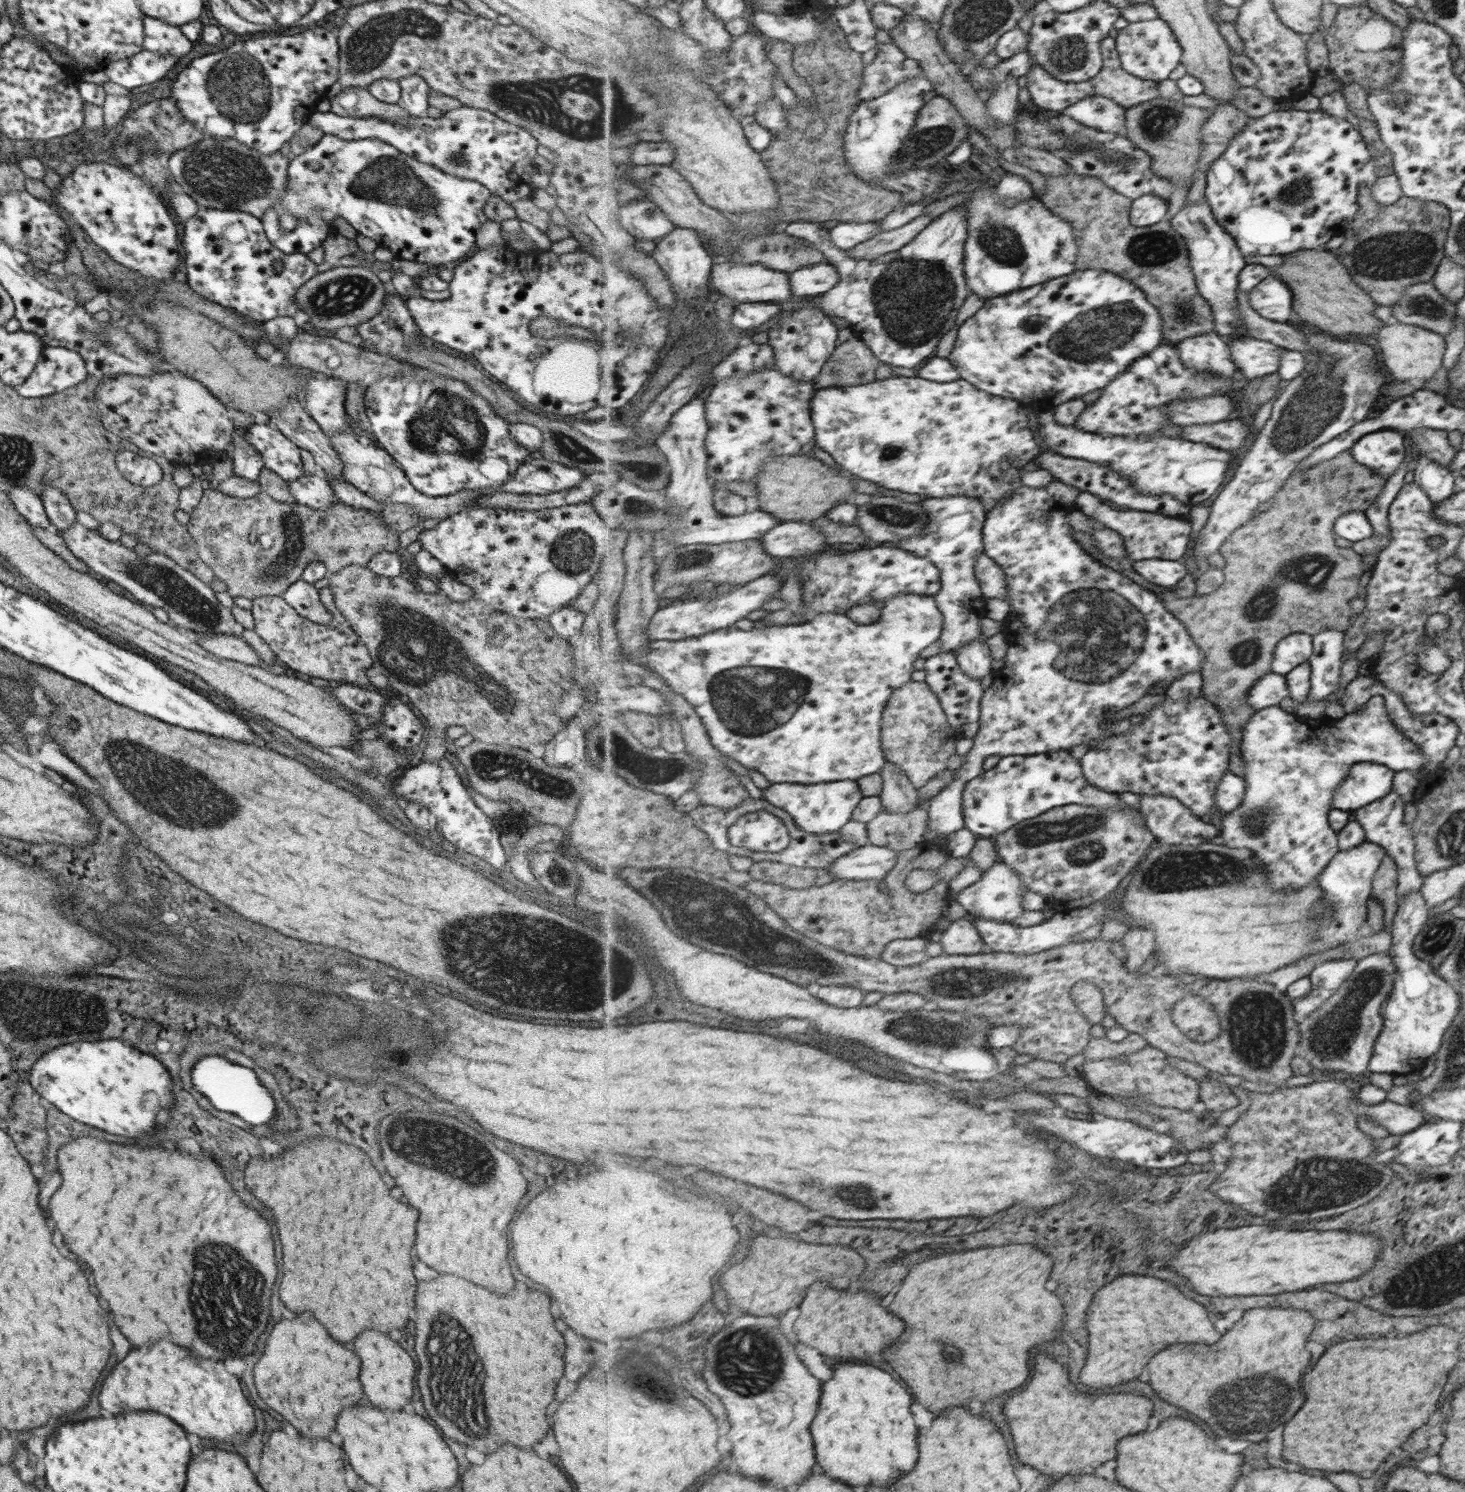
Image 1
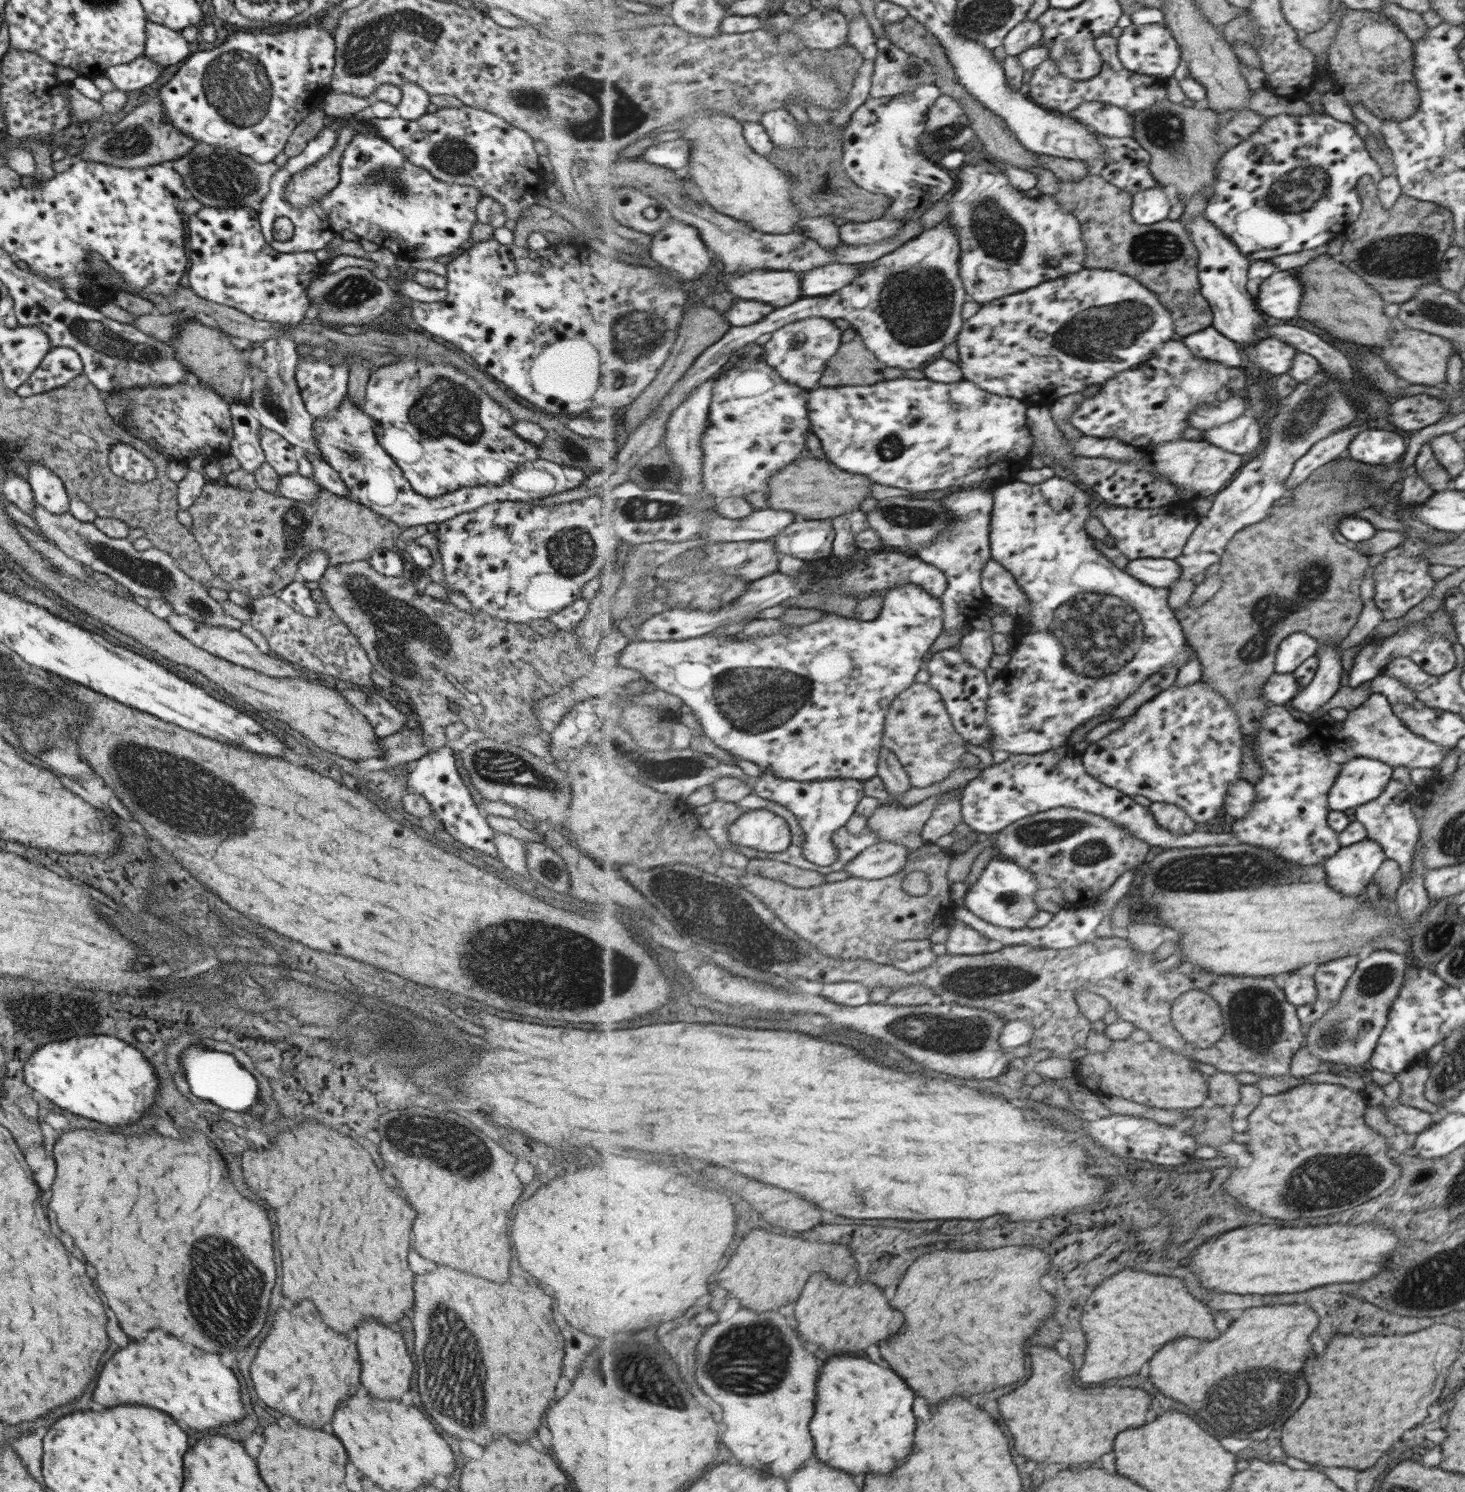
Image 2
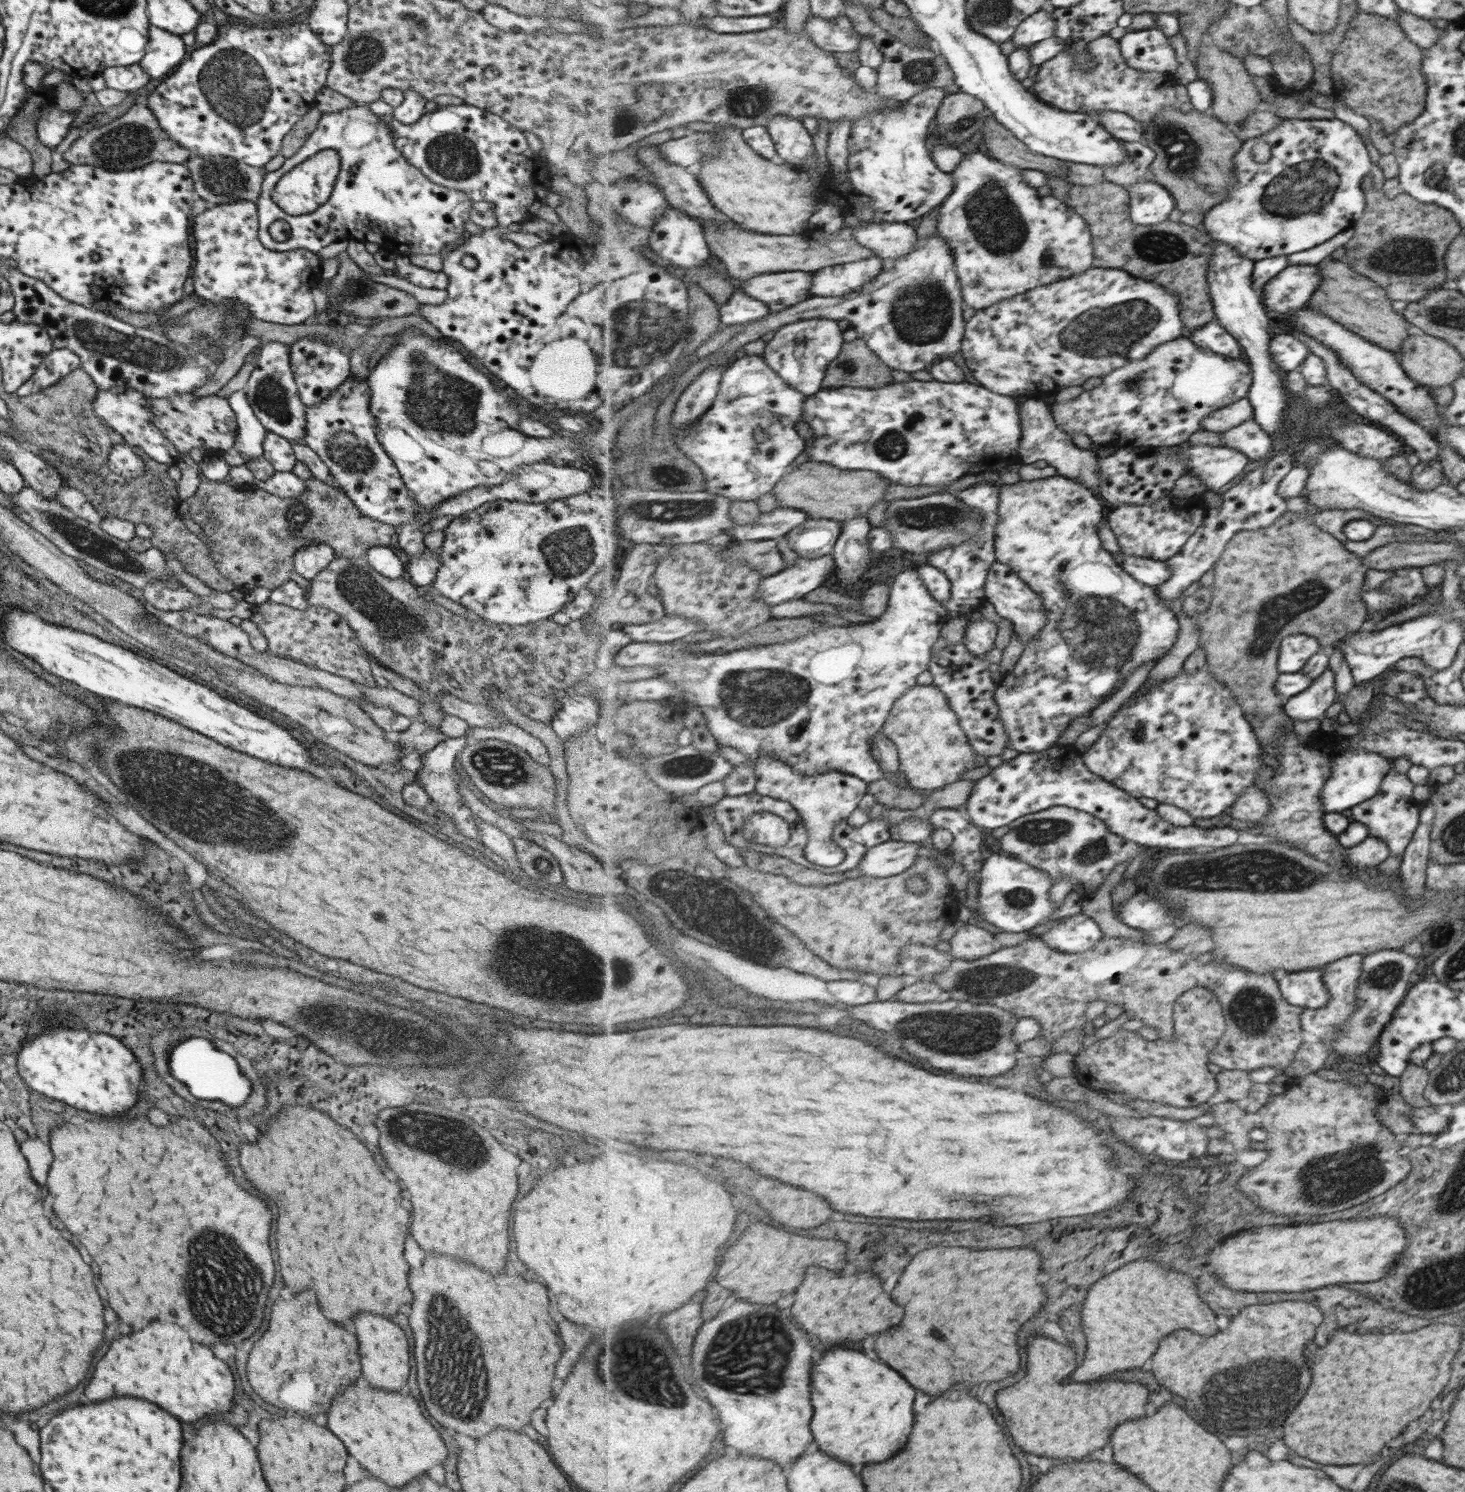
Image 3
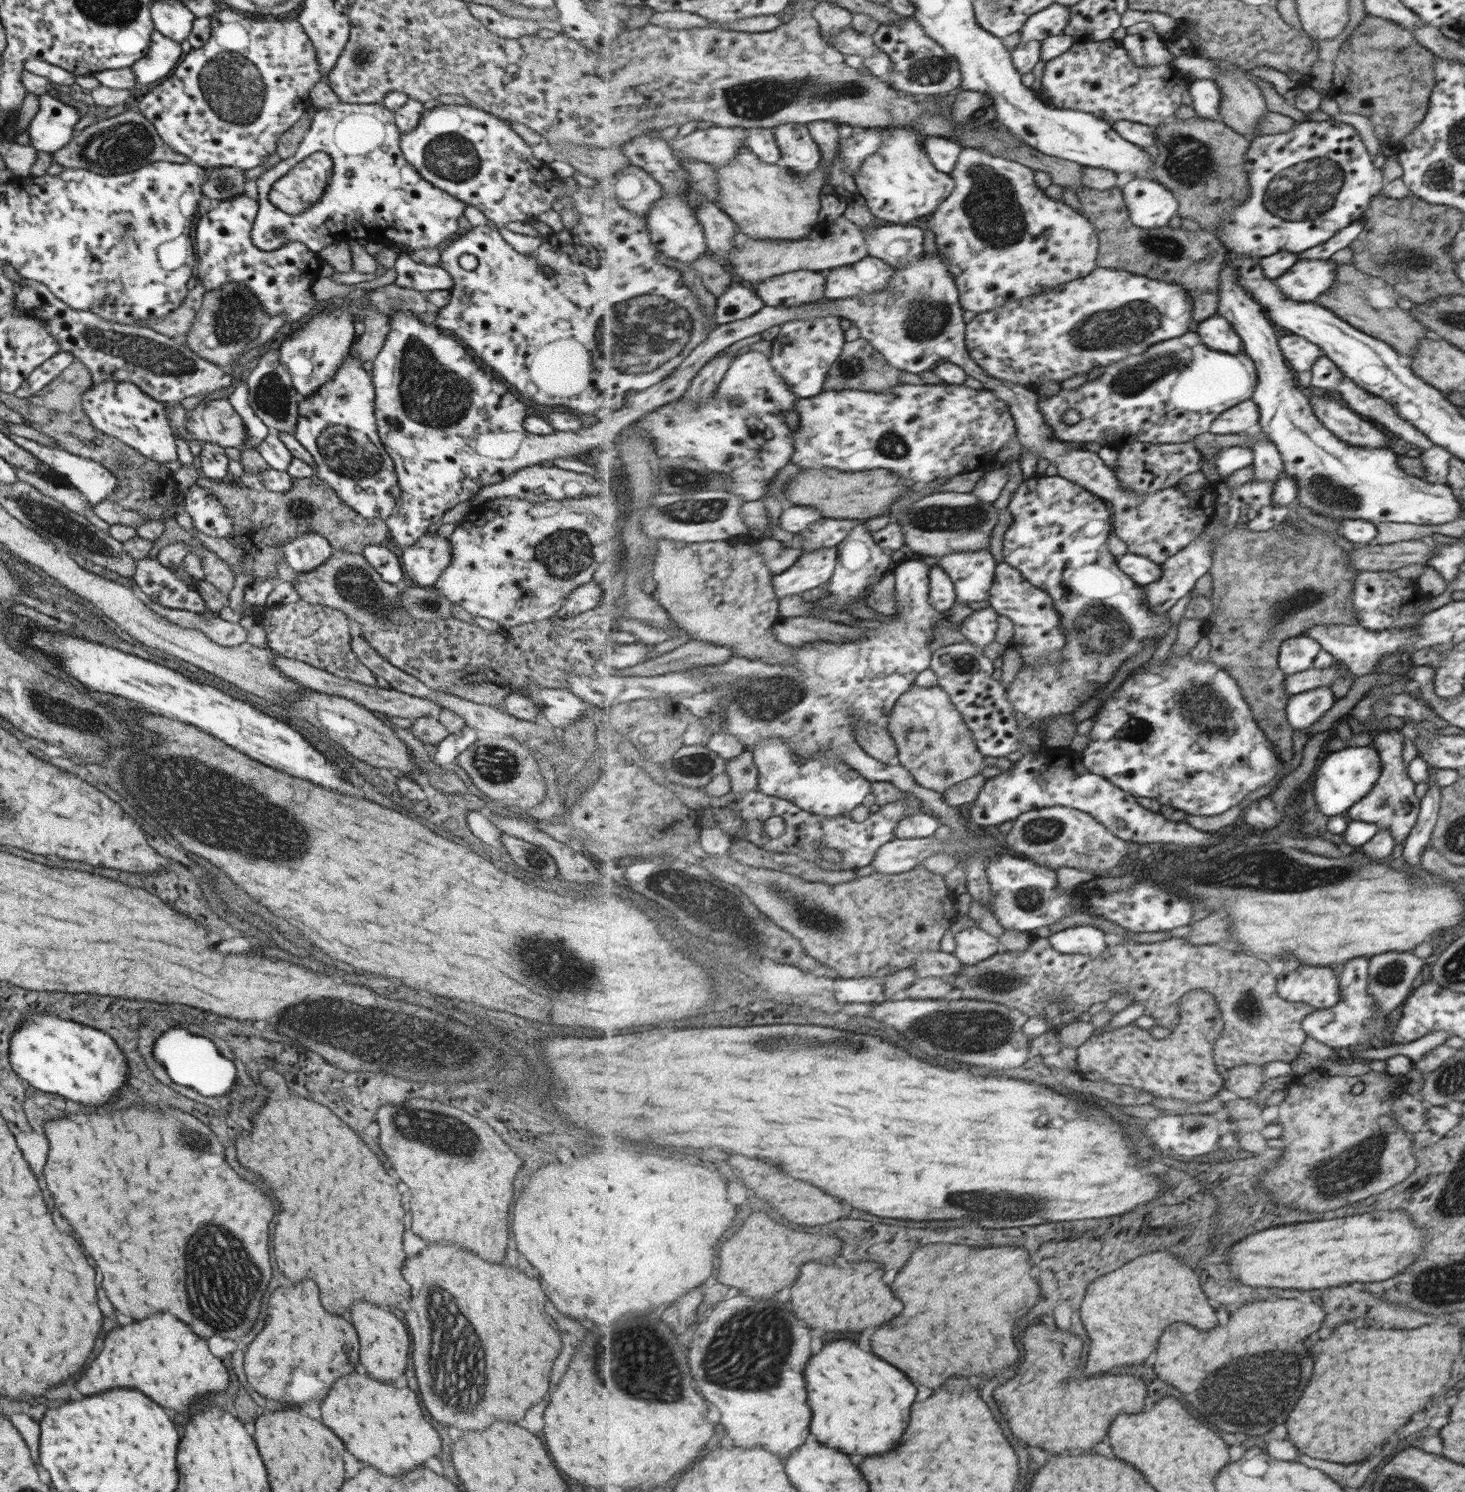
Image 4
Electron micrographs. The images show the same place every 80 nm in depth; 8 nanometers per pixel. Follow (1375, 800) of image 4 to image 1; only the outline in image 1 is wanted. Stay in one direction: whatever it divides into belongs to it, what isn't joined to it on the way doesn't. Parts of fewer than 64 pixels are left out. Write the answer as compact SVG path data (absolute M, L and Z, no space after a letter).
M1391 789L1385 797L1358 808L1352 813L1352 818L1362 825L1366 842L1379 846L1394 860L1397 871L1396 898L1419 890L1423 878L1418 874L1417 863L1414 862L1416 829L1411 822L1407 822L1407 806L1404 806L1403 799L1400 799L1398 794Z

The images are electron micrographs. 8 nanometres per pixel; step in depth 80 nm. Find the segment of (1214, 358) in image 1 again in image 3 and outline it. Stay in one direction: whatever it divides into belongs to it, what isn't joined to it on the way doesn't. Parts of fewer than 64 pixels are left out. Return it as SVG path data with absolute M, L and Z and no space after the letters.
M1213 320L1196 329L1189 334L1189 337L1193 338L1193 341L1201 346L1203 351L1210 351L1231 359L1245 358L1241 343L1220 326L1218 320Z

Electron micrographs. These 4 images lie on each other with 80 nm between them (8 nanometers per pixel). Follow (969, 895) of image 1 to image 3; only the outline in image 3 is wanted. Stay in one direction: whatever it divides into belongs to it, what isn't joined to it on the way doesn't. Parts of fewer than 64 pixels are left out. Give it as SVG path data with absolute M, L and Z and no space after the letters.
M996 849L996 853L984 862L980 878L978 912L1004 932L1031 930L1057 910L1047 896L1054 879L1046 871L1031 866L1029 862L1023 862Z

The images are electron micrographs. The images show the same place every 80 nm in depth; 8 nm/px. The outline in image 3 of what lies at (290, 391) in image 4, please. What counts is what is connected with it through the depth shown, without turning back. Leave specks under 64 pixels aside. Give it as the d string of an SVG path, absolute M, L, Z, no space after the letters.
M271 341L259 346L259 355L255 369L250 373L246 399L253 414L259 419L266 431L277 434L290 443L304 444L305 407L298 397L296 384L289 367L287 348L280 341Z

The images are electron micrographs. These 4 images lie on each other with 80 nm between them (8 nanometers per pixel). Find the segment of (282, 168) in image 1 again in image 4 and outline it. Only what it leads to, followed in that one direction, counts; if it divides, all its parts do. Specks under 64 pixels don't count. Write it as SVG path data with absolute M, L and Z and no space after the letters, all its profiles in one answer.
M232 166L203 167L206 179L200 184L203 197L215 202L244 194L245 179L240 168Z

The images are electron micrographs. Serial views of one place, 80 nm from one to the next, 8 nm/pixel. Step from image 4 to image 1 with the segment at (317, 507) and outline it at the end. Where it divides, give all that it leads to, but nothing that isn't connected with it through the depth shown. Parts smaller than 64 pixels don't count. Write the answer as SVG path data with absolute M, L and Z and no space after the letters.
M215 485L205 487L202 491L199 503L188 513L186 528L194 540L199 558L212 570L214 578L225 584L226 592L231 598L243 596L254 599L280 595L289 585L300 579L307 562L323 562L327 574L332 574L351 564L366 566L368 560L378 552L393 553L399 548L398 533L384 526L381 514L374 514L364 508L354 508L338 500L333 501L327 510L315 510L297 503L273 501L263 492L252 498L239 499L221 494Z

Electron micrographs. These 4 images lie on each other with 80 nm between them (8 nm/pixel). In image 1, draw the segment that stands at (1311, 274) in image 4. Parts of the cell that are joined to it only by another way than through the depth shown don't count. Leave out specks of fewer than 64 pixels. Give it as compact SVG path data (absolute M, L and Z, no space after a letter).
M1270 276L1261 282L1253 292L1248 293L1249 305L1261 316L1273 322L1285 322L1294 317L1291 290L1284 280Z

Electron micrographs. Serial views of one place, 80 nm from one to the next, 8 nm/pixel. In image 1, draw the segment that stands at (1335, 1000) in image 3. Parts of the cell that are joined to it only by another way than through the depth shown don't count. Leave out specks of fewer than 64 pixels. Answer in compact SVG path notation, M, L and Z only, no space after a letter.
M1336 959L1317 964L1311 970L1308 979L1312 984L1306 997L1291 1000L1292 1010L1297 1021L1312 1013L1326 998L1349 978L1357 961L1354 959Z

